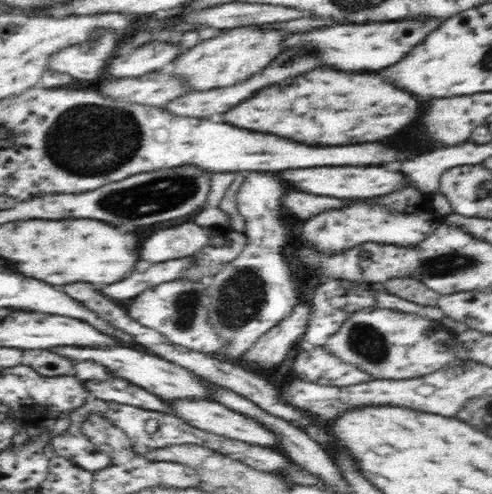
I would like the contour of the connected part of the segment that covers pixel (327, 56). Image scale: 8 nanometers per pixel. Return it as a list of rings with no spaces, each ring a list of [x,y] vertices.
[[[439,18],[426,20],[402,20],[402,22],[386,22],[386,24],[336,24],[328,28],[314,28],[310,32],[288,34],[282,42],[282,50],[288,48],[308,48],[318,52],[322,66],[342,70],[342,72],[366,72],[366,70],[382,70],[386,66],[396,64],[410,52],[424,36],[440,28]]]

